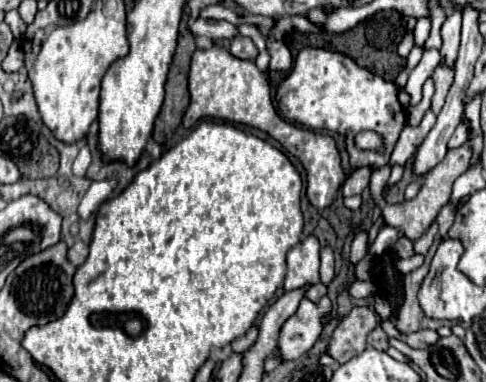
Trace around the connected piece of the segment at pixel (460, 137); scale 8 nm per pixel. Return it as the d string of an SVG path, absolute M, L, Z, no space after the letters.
M460 123L460 127L456 127L454 135L450 137L448 147L450 147L450 149L460 147L460 145L464 145L464 143L466 143L466 139L468 139L468 129L466 129L466 125L464 125L464 123Z

